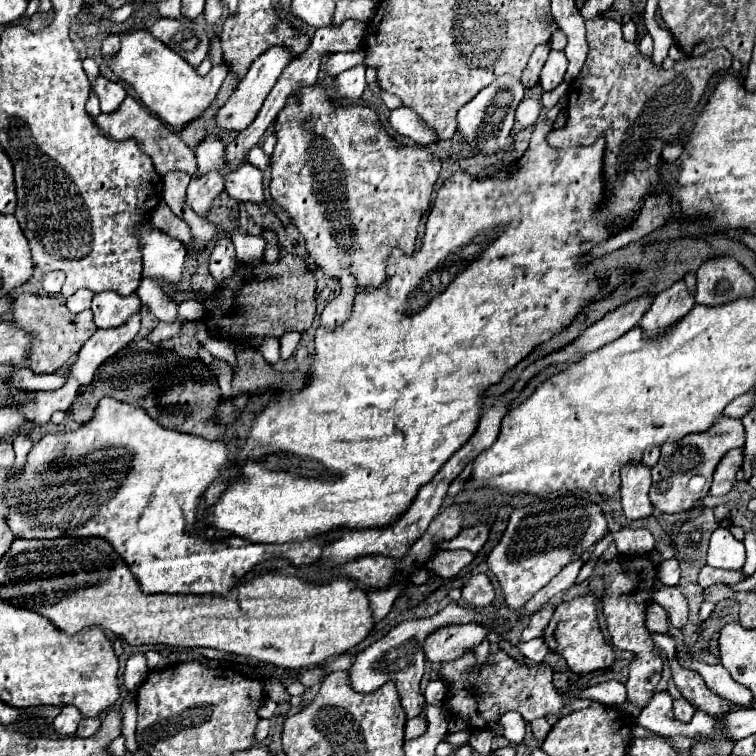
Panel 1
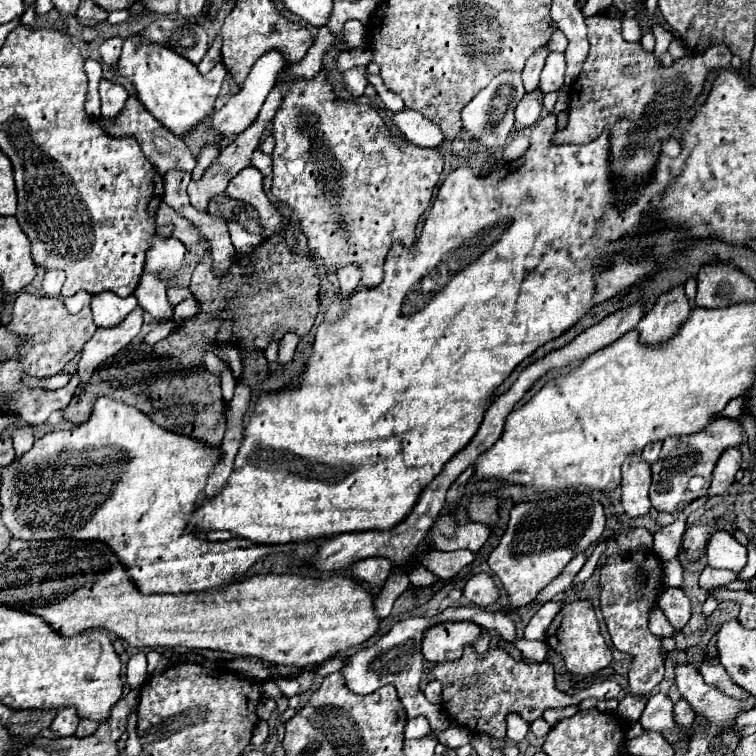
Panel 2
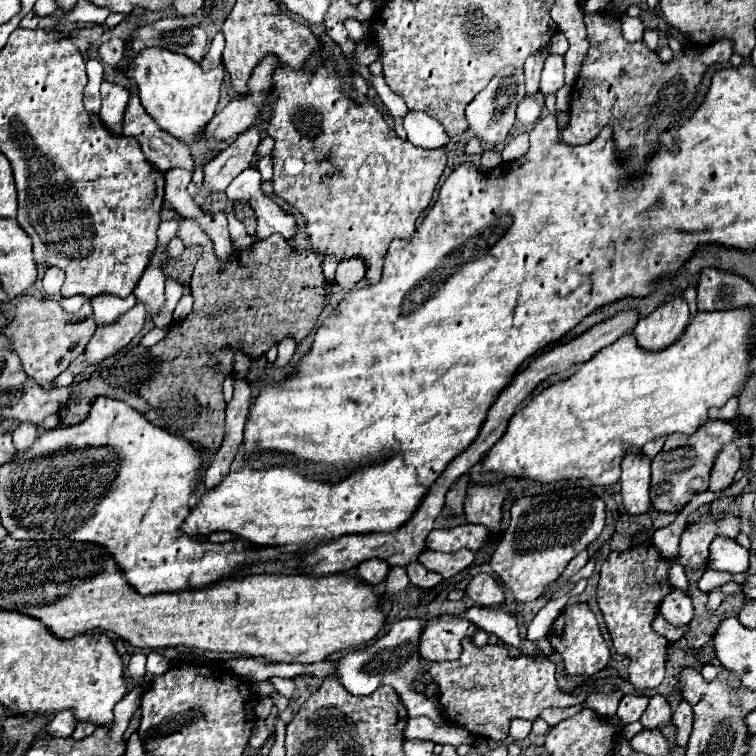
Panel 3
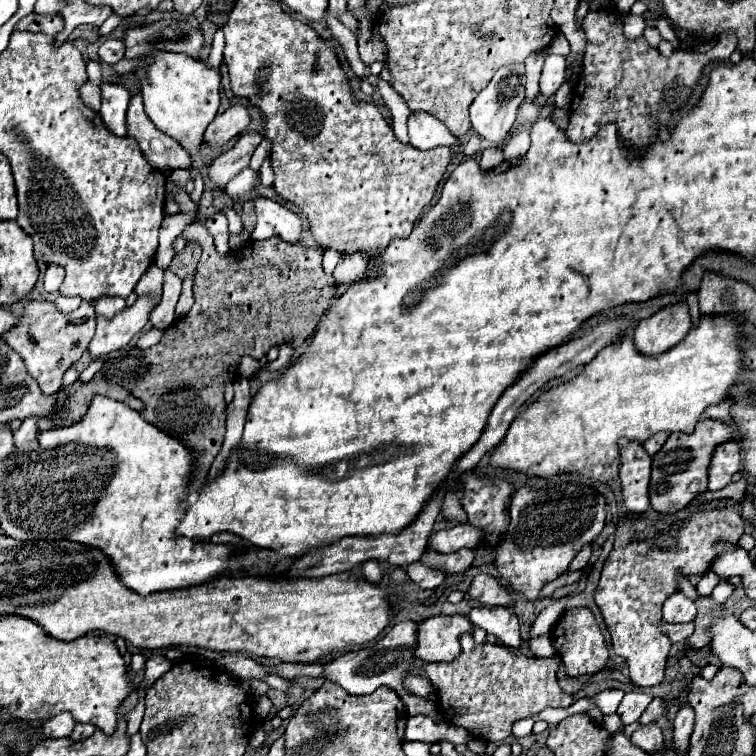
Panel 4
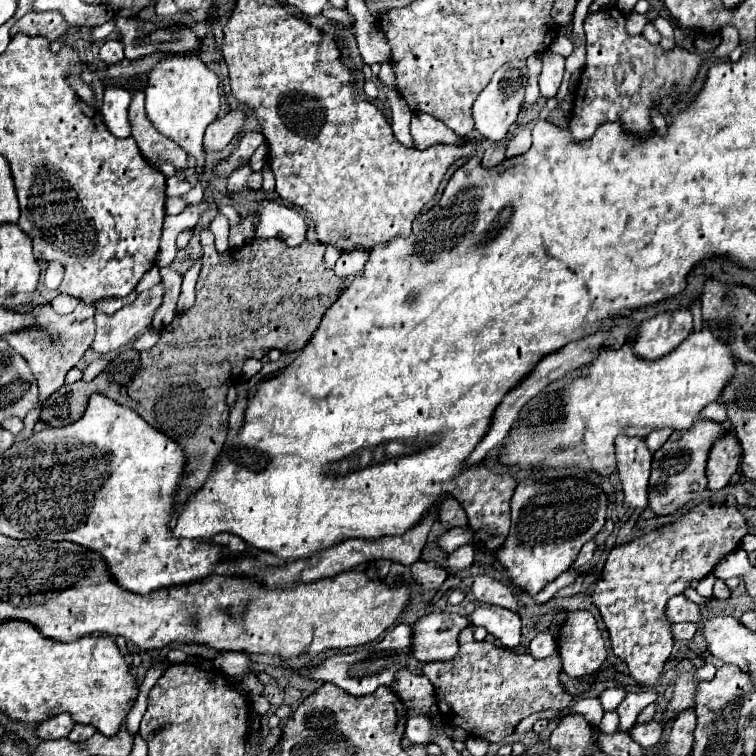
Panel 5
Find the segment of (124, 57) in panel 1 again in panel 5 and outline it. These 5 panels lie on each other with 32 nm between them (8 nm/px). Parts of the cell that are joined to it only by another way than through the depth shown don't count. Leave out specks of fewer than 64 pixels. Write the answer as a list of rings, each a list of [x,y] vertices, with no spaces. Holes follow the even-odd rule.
[[[170,56],[154,66],[150,74],[150,86],[144,92],[148,118],[158,128],[158,132],[174,140],[188,156],[204,160],[204,130],[212,120],[216,120],[220,110],[220,90],[216,72],[212,72],[200,58]]]

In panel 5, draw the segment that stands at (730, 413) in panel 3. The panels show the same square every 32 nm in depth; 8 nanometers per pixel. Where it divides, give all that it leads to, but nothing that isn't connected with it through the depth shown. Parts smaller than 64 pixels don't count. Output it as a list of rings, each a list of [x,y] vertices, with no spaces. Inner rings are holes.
[[[716,402],[704,406],[702,412],[700,412],[700,418],[704,418],[704,420],[716,420],[720,424],[728,424],[726,422],[726,406],[724,404],[716,404]]]

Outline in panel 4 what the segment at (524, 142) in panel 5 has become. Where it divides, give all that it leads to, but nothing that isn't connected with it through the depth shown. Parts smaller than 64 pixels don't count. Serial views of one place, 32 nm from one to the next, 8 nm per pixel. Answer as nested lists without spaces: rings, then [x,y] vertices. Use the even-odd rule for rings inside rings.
[[[520,130],[518,134],[514,134],[506,146],[504,146],[504,158],[506,160],[512,160],[512,158],[518,158],[518,156],[524,156],[530,148],[530,132],[528,130]]]

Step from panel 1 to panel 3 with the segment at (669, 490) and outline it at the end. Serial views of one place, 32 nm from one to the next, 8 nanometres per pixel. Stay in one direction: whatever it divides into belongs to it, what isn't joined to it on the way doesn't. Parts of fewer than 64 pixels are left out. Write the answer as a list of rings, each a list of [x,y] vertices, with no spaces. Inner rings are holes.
[[[708,420],[704,428],[698,428],[692,436],[668,436],[664,448],[656,454],[656,460],[652,460],[652,484],[650,484],[650,500],[652,508],[658,512],[678,512],[682,510],[690,500],[690,482],[694,478],[702,480],[700,492],[708,490],[708,478],[714,464],[716,454],[724,444],[736,442],[740,438],[740,432],[734,424],[724,420]]]

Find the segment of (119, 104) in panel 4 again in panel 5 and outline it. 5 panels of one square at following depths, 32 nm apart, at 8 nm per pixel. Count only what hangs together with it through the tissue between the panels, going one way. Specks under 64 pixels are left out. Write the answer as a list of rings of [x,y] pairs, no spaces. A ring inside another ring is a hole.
[[[108,88],[104,94],[104,106],[100,108],[104,122],[108,130],[116,138],[128,138],[130,136],[130,124],[128,124],[128,104],[130,94],[122,88]]]

